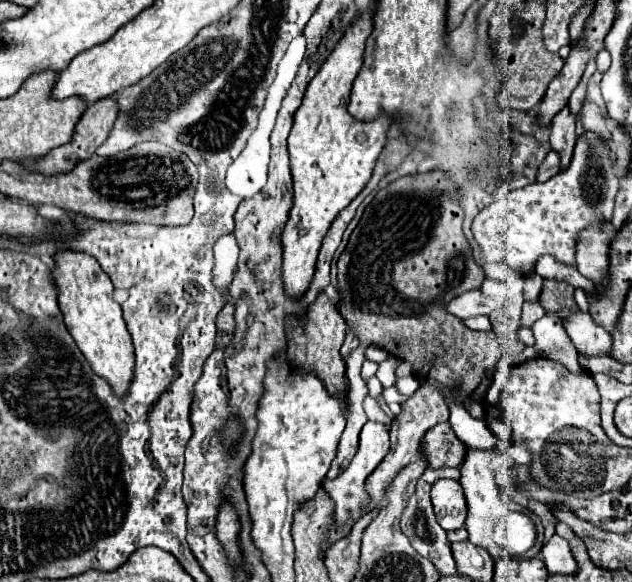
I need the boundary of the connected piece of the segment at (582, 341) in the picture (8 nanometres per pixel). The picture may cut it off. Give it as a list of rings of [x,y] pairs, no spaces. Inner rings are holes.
[[[571,313],[565,321],[565,331],[571,337],[577,353],[583,357],[605,357],[613,347],[611,335],[603,327],[597,327],[589,313]]]

